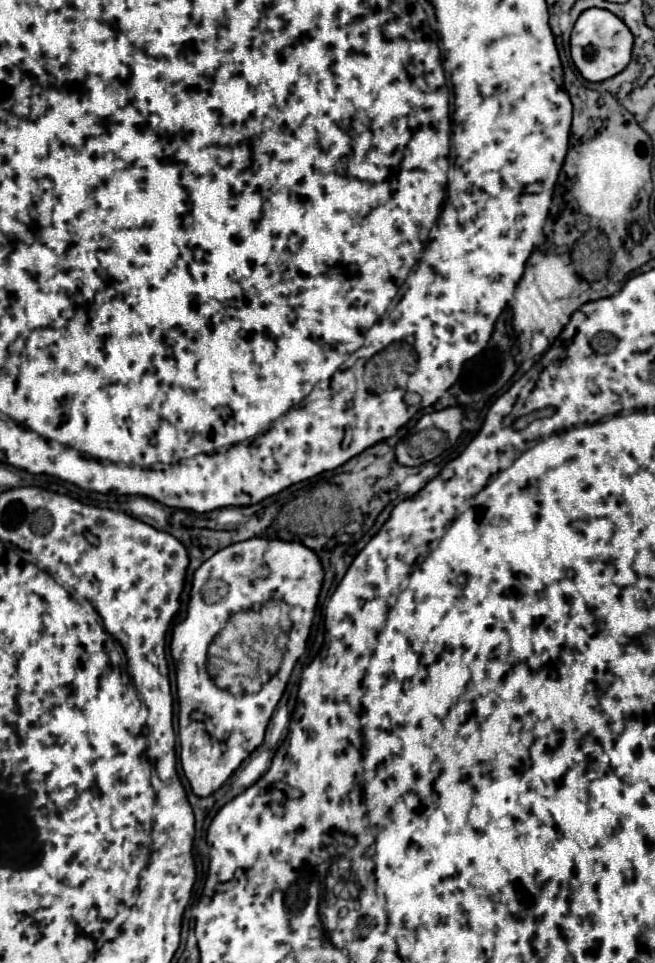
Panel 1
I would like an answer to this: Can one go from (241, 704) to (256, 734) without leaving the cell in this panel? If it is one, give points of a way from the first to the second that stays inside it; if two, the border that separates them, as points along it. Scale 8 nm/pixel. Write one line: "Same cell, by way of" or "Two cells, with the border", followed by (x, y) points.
Same cell, by way of (250, 718)

